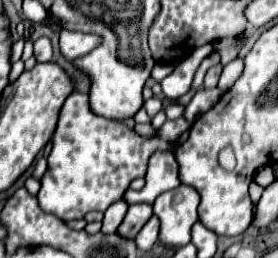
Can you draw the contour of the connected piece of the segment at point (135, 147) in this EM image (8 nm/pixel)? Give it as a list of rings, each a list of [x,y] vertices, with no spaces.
[[[72,93],[58,119],[52,153],[48,157],[48,171],[44,173],[40,181],[42,187],[36,195],[38,205],[62,221],[82,219],[92,209],[106,211],[124,195],[132,179],[146,175],[148,157],[156,149],[172,149],[172,143],[186,129],[190,129],[190,123],[180,117],[176,121],[166,121],[156,137],[146,139],[120,121],[94,115],[86,93]]]

